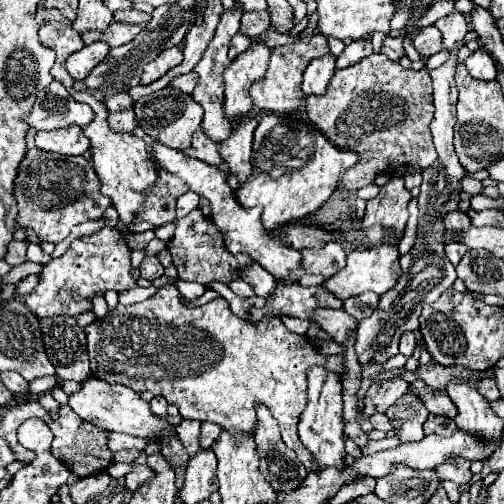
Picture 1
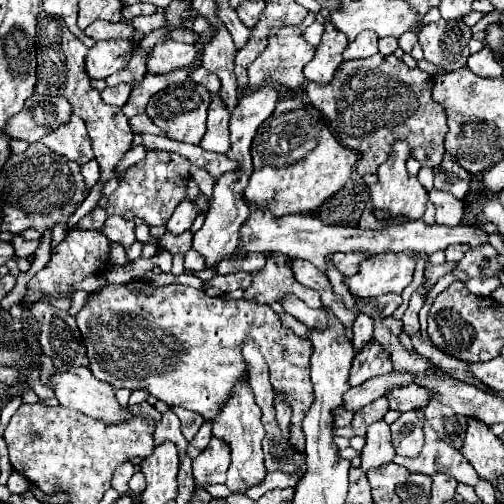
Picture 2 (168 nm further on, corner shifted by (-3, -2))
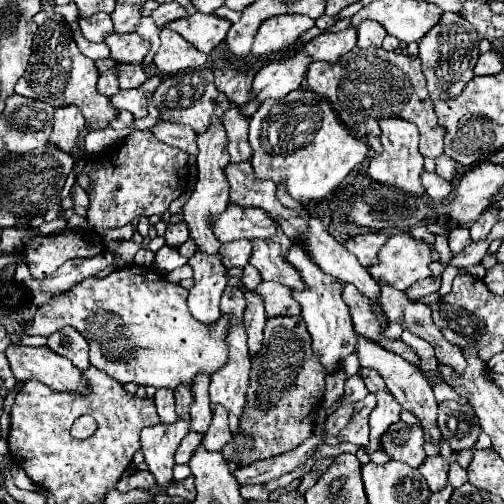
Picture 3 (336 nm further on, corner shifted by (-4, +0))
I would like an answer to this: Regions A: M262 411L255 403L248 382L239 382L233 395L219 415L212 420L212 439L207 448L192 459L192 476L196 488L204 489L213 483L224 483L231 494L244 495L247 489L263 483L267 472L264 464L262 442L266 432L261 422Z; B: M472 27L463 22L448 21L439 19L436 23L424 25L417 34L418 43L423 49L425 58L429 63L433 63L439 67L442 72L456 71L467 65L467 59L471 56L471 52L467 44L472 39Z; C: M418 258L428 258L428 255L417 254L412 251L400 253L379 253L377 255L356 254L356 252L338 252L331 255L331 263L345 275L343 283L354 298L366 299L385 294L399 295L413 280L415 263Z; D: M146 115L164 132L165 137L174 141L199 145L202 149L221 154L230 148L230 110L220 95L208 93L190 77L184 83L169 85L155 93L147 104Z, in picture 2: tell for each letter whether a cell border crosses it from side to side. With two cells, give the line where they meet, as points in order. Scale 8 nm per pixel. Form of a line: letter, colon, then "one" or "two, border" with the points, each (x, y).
A: two, border (212, 436), (223, 441), (229, 451), (225, 483)
B: one
C: two, border (370, 256), (367, 256), (358, 265), (354, 274), (345, 276)
D: two, border (212, 94), (209, 97), (210, 100), (207, 107), (205, 131), (198, 142), (199, 144)

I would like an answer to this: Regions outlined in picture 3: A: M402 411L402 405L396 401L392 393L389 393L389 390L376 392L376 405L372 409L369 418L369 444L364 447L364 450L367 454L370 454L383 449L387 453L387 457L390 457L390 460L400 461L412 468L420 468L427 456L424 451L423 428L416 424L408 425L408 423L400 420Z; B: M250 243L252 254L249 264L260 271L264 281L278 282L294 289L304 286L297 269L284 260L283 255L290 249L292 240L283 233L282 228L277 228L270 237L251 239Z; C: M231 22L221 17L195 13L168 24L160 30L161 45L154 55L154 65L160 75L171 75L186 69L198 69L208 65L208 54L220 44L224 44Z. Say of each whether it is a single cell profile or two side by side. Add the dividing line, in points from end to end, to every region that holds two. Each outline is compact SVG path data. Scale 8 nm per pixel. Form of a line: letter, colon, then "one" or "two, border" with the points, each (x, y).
A: two, border (399, 420), (396, 420), (382, 434), (379, 439), (381, 448)
B: one
C: two, border (167, 28), (170, 27), (195, 48), (207, 55)

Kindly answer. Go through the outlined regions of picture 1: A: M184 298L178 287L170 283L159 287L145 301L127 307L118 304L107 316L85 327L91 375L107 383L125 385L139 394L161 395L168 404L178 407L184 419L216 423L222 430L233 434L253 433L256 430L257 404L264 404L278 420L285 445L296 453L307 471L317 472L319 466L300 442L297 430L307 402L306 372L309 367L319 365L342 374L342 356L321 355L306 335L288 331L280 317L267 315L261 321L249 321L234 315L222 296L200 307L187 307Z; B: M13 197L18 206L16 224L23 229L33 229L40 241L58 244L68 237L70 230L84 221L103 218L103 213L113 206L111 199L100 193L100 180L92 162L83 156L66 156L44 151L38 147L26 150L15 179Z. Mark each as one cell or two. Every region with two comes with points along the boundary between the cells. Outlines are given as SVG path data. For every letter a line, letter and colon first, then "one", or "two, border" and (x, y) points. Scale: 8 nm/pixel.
A: one
B: one

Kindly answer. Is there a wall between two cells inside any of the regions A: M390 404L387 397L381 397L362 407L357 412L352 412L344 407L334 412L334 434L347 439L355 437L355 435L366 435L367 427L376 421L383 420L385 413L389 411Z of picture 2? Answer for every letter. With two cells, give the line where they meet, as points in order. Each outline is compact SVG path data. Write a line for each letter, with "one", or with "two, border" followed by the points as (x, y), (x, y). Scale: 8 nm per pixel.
A: two, border (354, 412), (349, 426), (336, 428)

